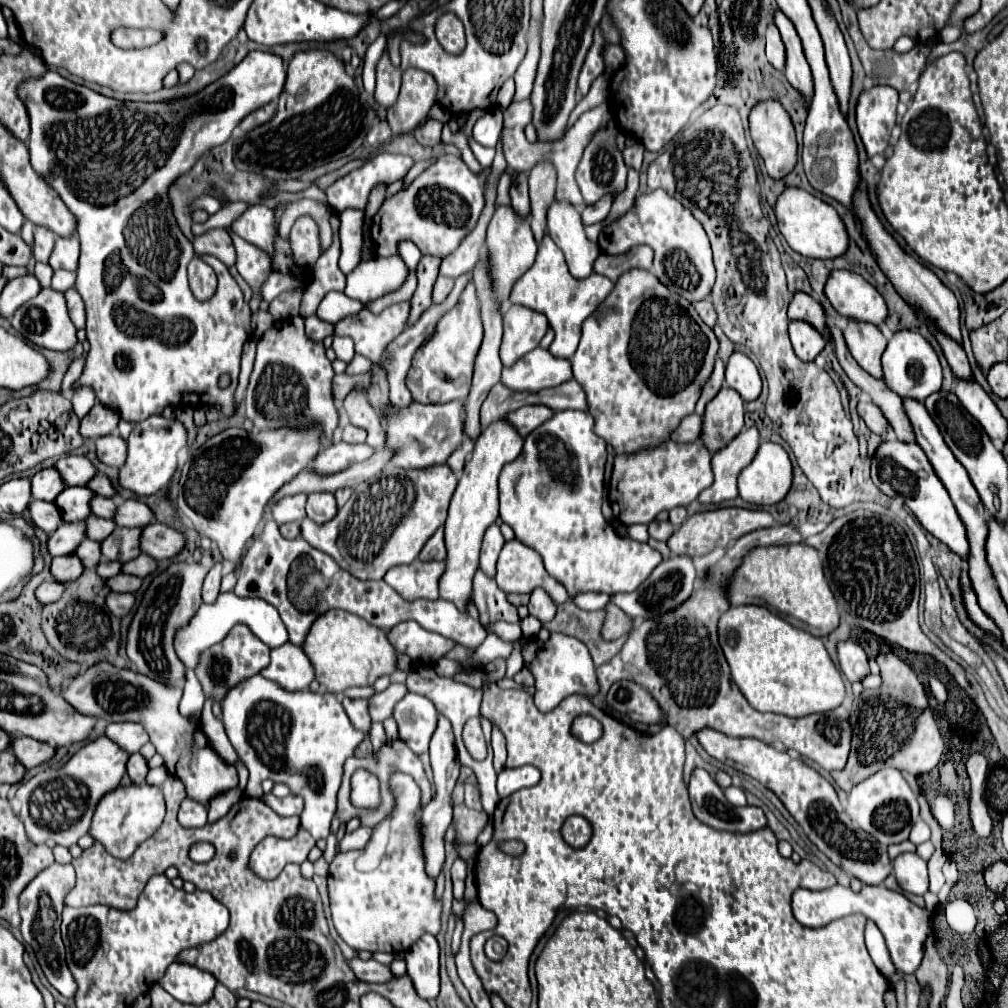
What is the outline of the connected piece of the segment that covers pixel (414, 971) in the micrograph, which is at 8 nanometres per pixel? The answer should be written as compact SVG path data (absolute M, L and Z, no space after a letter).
M423 935L407 953L405 953L405 961L407 961L407 975L411 977L417 993L423 999L435 999L439 993L439 943L433 935Z

